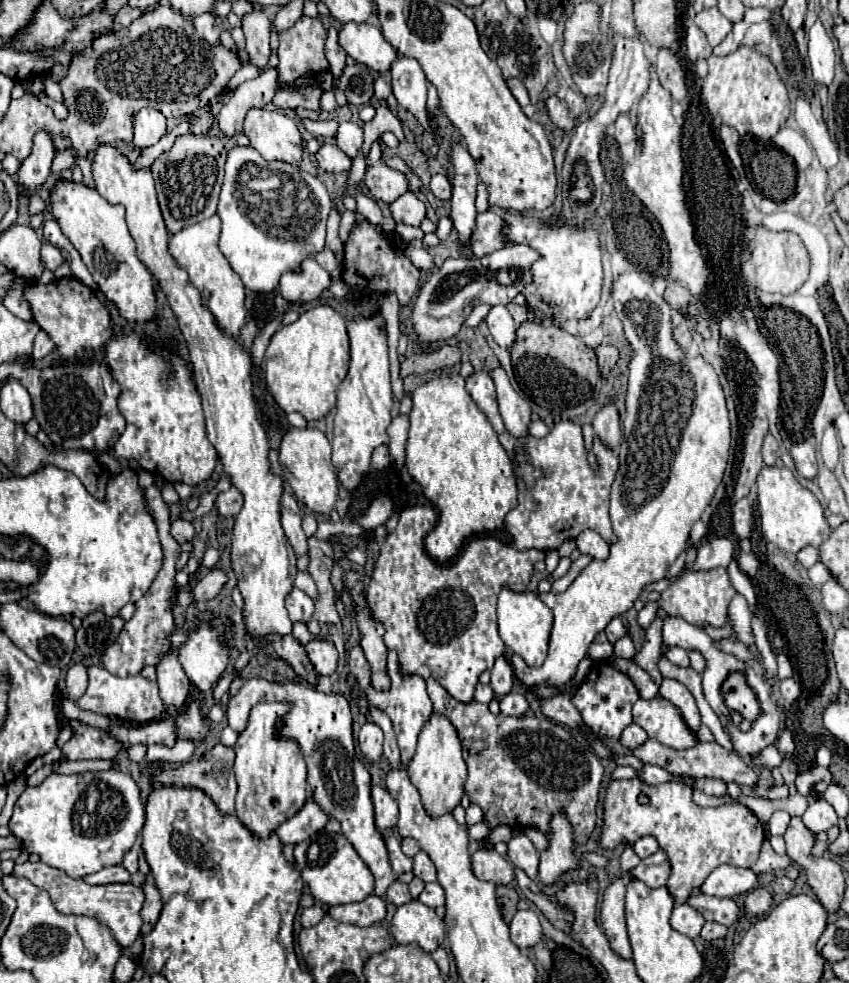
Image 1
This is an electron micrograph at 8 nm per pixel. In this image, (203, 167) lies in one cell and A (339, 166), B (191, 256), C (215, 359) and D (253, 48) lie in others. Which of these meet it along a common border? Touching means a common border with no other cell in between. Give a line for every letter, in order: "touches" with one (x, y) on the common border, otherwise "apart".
A: apart
B: touches (194, 223)
C: touches (158, 202)
D: apart

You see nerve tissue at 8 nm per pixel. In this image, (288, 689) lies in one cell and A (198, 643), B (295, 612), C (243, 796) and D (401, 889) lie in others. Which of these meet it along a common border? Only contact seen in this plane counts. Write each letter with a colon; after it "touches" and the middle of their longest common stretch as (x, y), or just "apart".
A: apart
B: apart
C: touches (281, 734)
D: touches (389, 885)

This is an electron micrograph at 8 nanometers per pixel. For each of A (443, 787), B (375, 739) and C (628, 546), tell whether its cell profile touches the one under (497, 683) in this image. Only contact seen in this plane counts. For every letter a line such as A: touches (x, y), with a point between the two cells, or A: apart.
A: apart
B: apart
C: touches (511, 666)

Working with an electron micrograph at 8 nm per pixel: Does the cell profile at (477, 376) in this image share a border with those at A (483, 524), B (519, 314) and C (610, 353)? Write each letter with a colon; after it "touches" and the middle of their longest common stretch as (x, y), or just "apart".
A: touches (479, 408)
B: apart
C: apart

